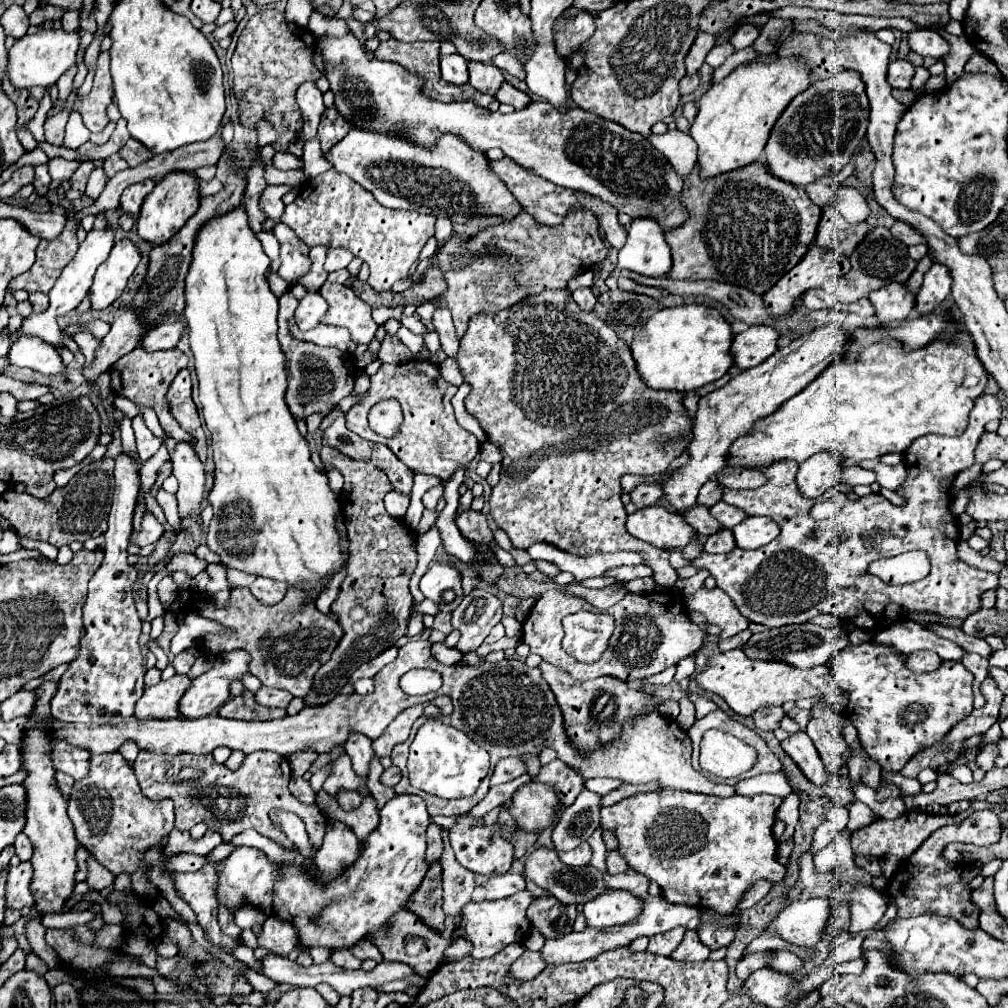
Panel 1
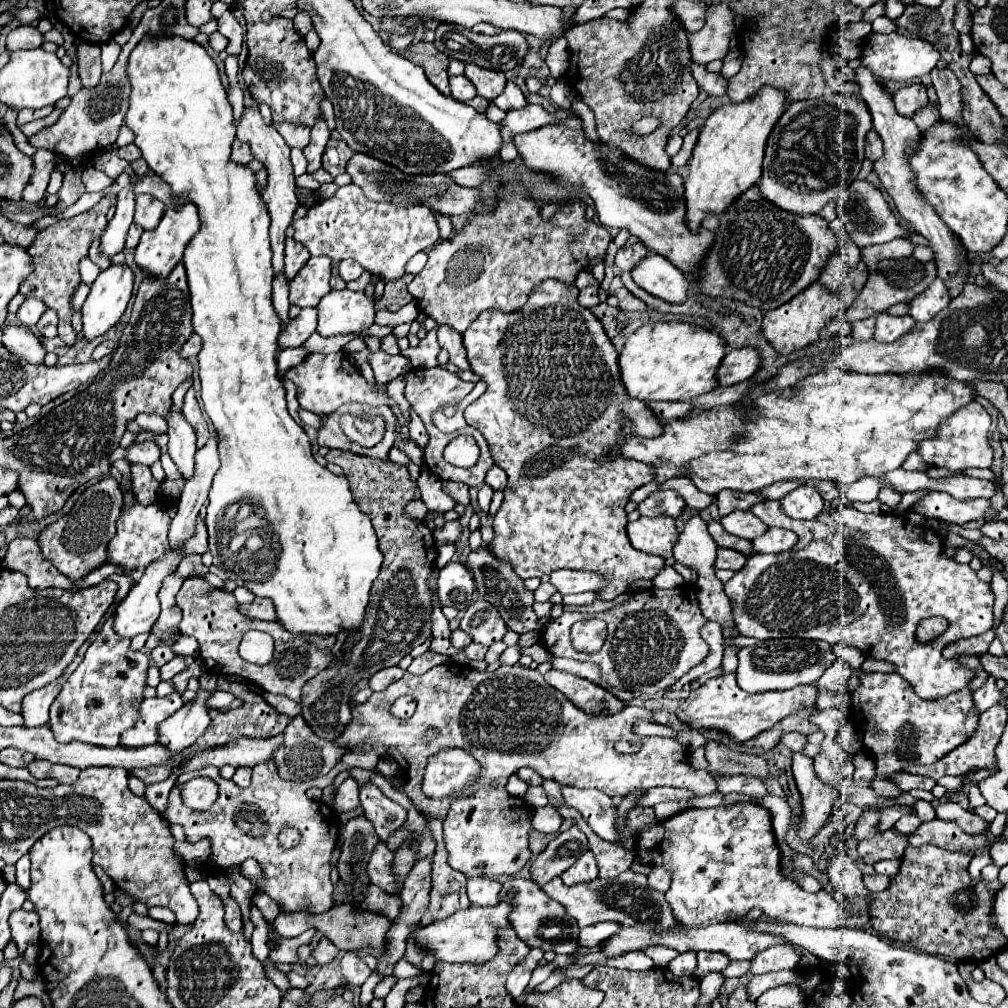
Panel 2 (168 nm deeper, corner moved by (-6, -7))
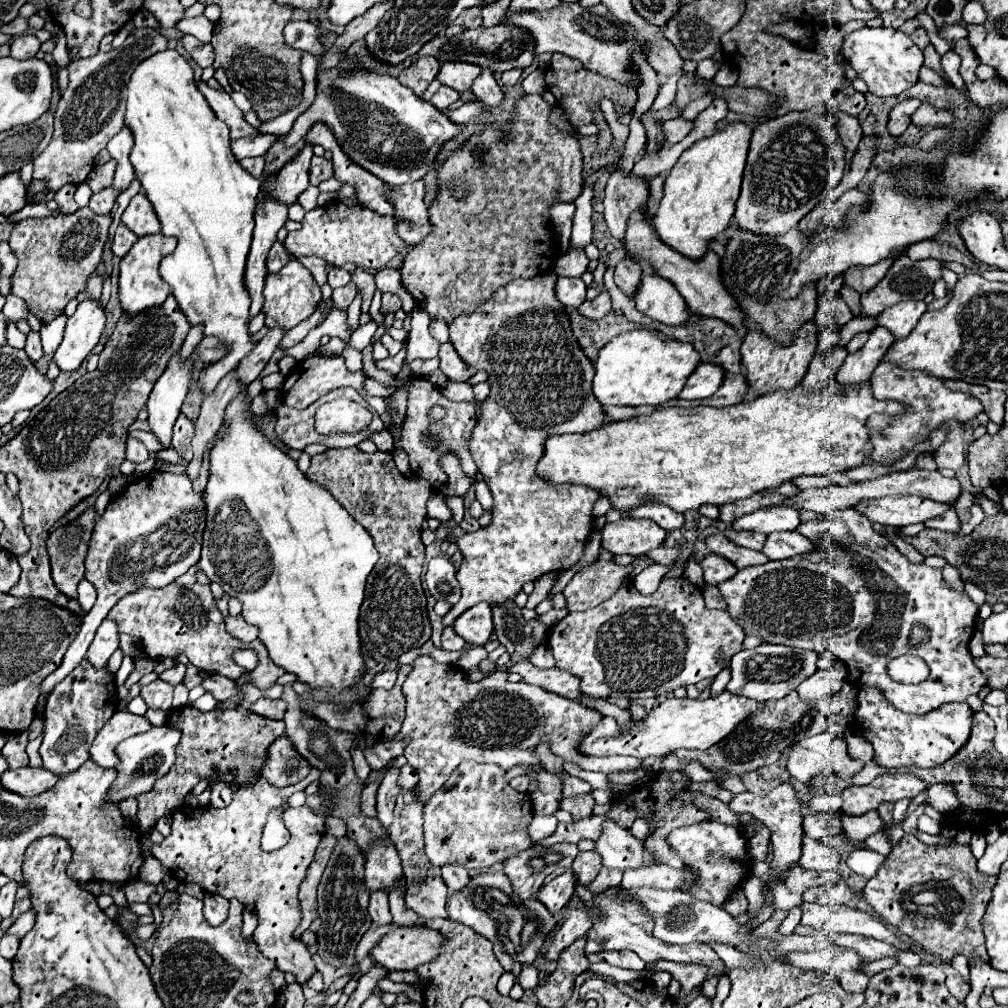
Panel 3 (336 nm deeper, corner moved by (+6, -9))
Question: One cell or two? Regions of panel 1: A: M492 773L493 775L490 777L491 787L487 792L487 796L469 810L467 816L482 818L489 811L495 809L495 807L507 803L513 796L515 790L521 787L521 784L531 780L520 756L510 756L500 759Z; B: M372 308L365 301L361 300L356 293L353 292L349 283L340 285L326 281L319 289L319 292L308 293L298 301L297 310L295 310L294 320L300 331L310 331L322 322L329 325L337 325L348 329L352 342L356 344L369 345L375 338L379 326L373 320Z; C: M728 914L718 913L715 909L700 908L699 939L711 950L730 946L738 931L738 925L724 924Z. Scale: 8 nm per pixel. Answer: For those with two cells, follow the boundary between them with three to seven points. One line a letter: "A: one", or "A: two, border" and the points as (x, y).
A: two, border (526, 772), (511, 780), (491, 786)
B: two, border (320, 292), (328, 304), (328, 309), (322, 317), (322, 321)
C: one

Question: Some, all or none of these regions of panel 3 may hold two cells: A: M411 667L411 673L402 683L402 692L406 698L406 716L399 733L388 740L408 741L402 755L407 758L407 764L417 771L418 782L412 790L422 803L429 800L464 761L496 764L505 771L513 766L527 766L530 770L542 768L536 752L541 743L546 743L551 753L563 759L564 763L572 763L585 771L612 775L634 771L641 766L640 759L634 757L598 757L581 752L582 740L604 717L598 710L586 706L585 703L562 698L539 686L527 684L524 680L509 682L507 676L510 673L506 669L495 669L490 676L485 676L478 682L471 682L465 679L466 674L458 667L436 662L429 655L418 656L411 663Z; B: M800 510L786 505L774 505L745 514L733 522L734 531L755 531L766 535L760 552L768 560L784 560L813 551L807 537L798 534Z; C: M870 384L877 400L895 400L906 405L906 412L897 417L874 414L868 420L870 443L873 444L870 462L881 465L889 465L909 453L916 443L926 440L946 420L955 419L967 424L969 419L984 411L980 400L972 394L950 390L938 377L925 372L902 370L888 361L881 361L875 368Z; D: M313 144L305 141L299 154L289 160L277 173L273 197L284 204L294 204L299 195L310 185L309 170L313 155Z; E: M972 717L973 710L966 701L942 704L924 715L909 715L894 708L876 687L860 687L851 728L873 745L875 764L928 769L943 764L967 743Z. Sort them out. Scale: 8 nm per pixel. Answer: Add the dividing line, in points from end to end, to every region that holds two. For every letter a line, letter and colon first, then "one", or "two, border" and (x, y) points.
A: one
B: two, border (795, 531), (773, 531), (766, 535)
C: one
D: one
E: one

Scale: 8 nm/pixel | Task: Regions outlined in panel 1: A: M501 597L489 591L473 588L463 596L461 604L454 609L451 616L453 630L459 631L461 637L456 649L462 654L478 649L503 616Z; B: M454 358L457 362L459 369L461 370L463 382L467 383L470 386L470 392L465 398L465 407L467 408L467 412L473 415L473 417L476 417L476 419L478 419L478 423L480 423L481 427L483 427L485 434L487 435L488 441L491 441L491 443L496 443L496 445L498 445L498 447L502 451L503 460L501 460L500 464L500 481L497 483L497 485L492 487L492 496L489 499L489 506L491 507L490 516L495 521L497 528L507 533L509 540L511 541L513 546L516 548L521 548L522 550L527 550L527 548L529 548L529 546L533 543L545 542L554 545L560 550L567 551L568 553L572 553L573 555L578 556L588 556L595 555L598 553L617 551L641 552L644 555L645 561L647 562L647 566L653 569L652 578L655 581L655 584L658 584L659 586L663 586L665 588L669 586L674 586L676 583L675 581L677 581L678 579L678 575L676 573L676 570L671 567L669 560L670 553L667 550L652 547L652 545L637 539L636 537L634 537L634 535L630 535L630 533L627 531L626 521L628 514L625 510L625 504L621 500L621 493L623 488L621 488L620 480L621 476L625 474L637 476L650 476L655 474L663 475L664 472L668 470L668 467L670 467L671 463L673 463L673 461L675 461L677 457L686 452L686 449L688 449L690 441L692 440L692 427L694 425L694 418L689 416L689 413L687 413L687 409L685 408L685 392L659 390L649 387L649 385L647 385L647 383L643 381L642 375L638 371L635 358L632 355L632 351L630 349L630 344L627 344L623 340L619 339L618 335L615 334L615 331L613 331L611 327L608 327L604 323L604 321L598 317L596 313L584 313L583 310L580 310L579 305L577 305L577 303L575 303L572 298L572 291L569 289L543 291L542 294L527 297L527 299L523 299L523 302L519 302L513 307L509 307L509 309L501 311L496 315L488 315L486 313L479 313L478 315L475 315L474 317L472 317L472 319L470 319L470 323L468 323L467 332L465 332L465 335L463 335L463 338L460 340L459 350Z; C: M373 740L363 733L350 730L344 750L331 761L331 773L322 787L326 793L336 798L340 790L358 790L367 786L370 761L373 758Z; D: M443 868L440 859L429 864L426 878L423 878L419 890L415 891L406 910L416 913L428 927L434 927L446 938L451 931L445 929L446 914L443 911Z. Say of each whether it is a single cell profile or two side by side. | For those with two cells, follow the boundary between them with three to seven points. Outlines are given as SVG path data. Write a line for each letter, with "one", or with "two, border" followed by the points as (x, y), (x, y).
A: one
B: one
C: two, border (346, 751), (353, 768), (359, 774), (367, 776)
D: one

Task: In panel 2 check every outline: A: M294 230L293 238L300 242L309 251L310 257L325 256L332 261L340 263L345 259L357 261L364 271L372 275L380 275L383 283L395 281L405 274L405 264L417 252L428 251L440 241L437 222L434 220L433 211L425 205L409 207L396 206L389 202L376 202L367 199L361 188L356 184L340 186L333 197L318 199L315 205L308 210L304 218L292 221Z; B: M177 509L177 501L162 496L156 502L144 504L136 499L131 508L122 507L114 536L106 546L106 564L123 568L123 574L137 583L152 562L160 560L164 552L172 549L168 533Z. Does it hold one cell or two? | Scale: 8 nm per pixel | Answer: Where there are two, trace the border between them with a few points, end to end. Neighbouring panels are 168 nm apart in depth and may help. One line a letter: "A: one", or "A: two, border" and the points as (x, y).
A: one
B: one

